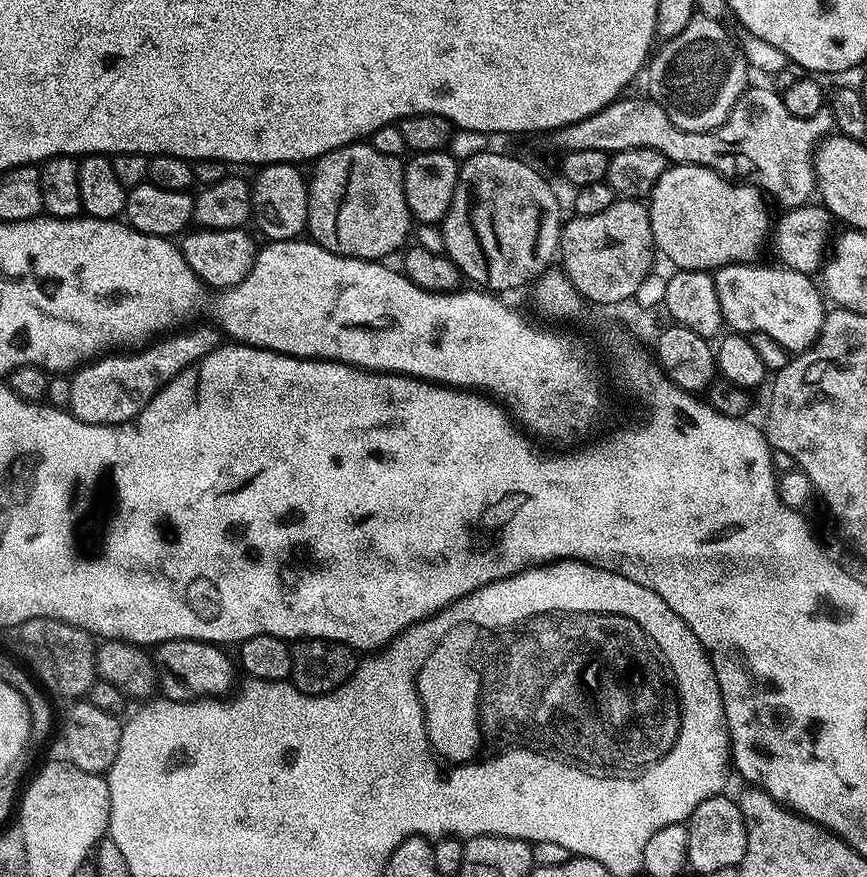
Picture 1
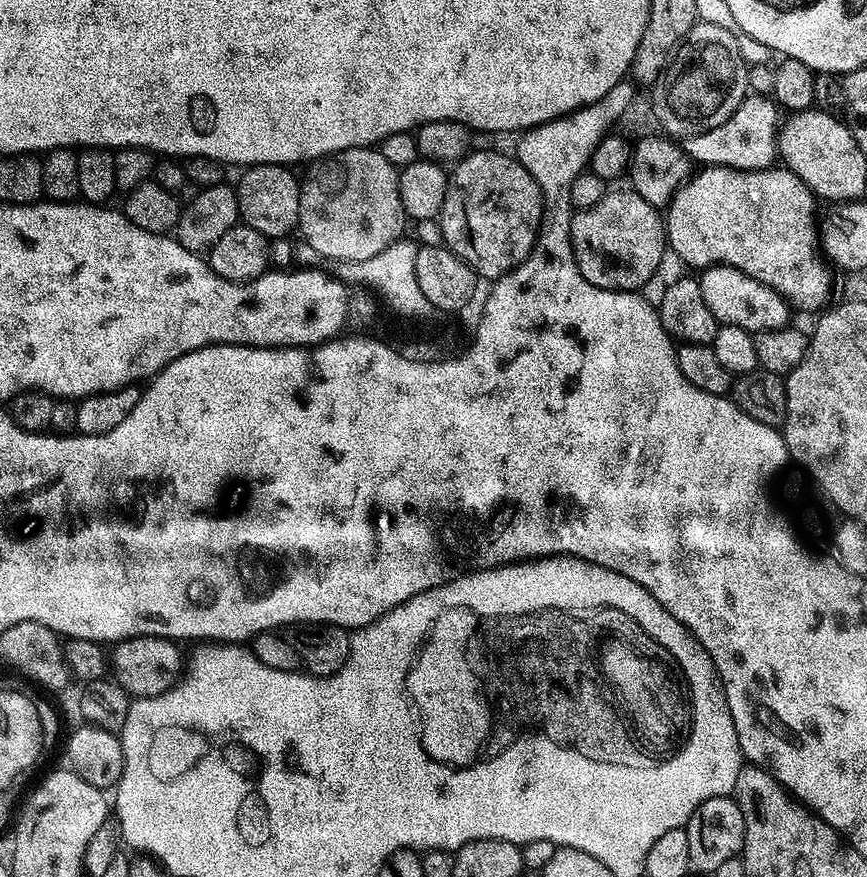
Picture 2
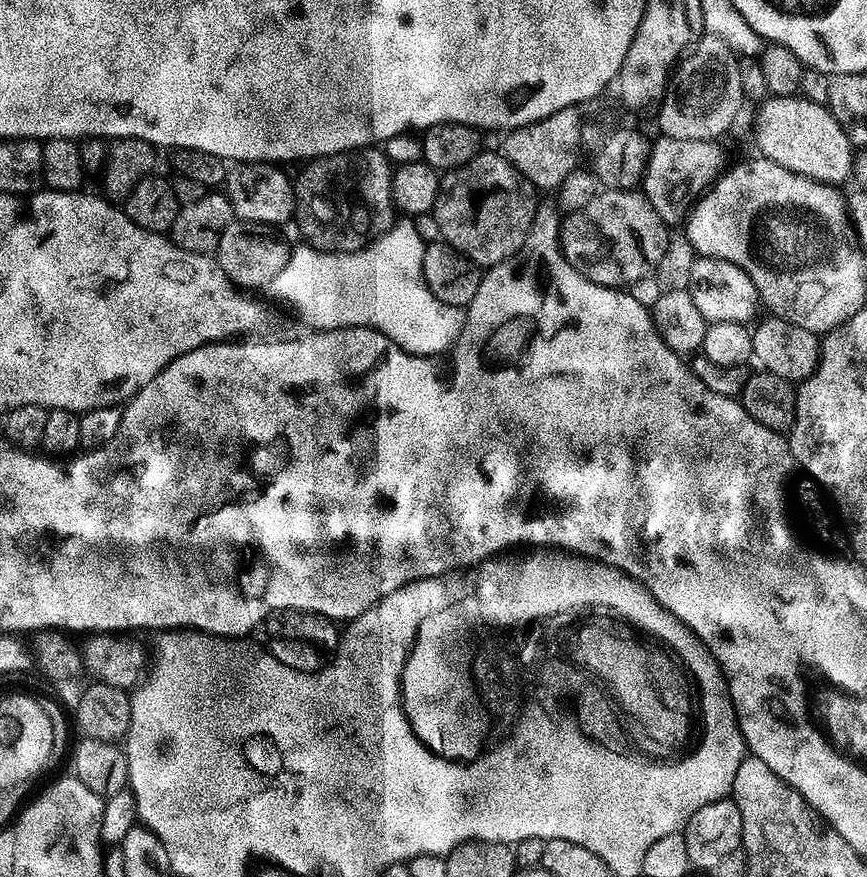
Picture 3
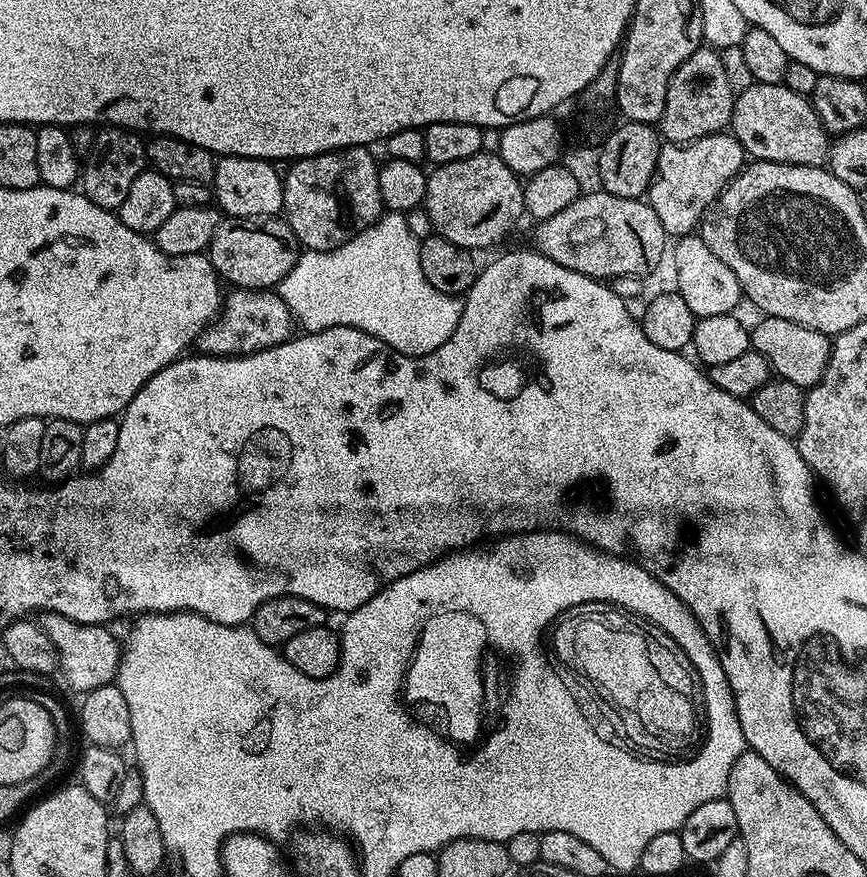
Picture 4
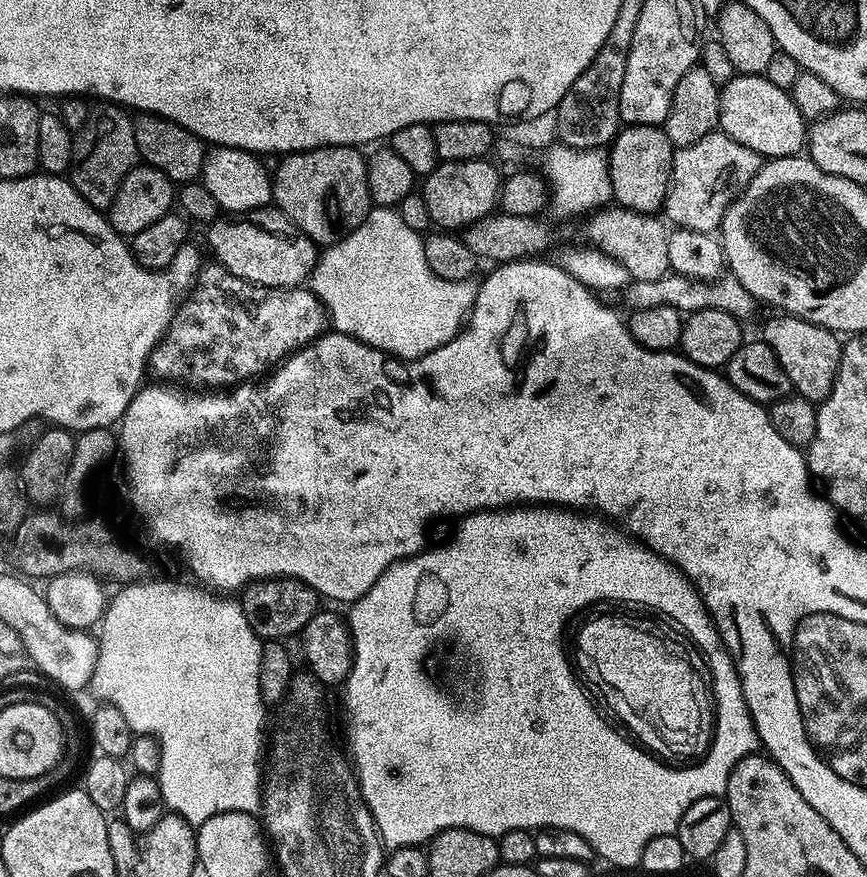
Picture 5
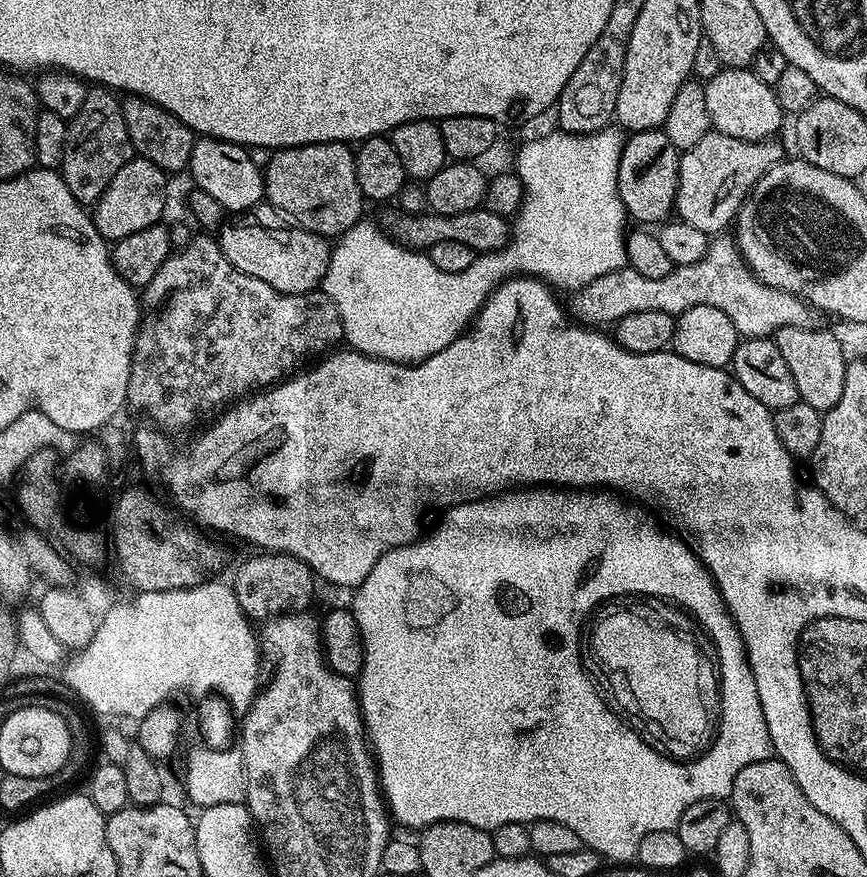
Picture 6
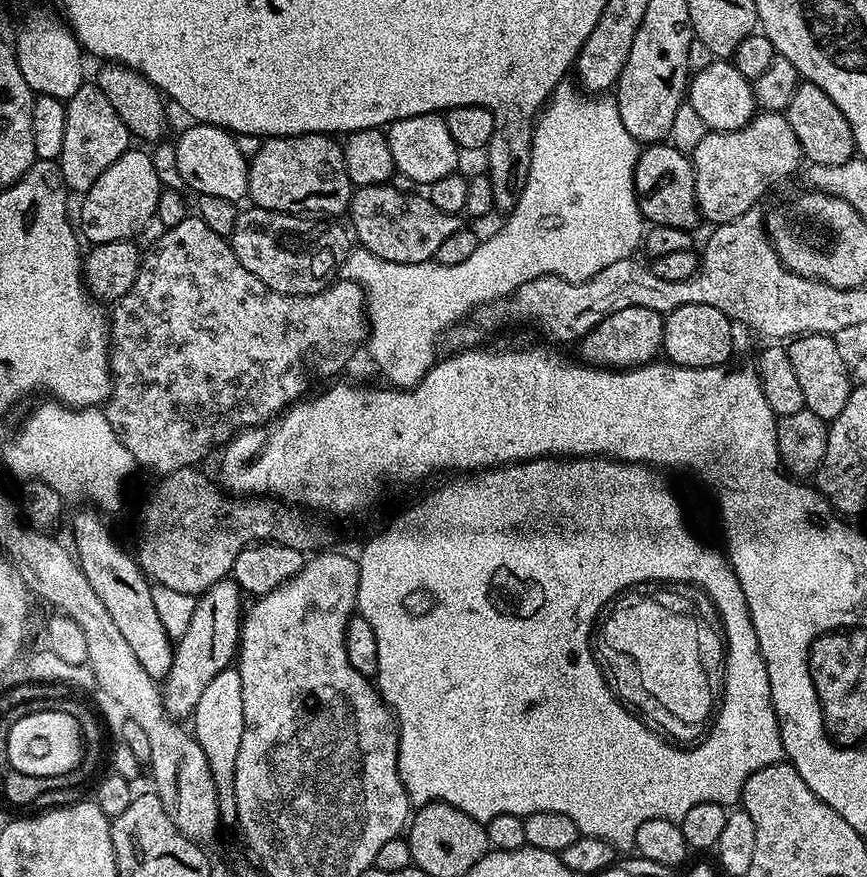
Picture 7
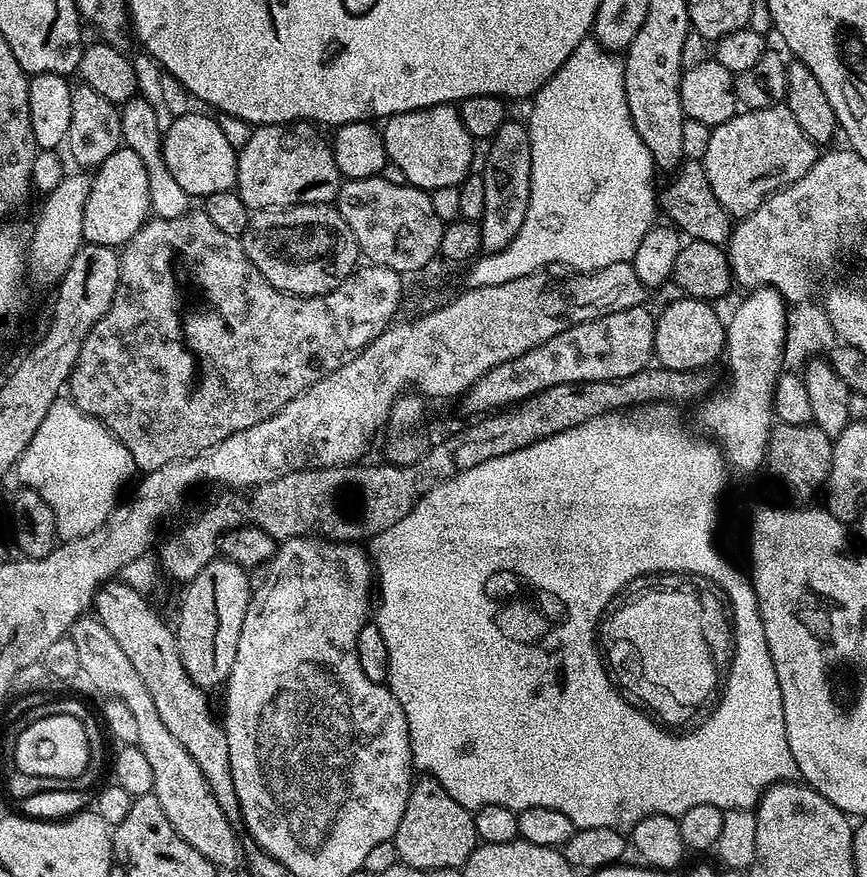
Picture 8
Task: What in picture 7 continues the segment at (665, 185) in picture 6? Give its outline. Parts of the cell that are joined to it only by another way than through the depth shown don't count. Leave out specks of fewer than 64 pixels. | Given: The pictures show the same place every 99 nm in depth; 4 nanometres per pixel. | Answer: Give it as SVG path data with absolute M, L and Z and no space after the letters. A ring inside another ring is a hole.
M650 144L641 151L634 166L634 186L640 213L649 225L692 230L696 223L701 223L700 208L696 205L692 161L689 153L680 152L673 144Z

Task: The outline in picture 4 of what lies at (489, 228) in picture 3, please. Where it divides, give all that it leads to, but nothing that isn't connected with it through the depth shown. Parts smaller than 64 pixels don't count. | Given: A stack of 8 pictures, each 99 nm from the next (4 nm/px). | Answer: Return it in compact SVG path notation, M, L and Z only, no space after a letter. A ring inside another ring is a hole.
M485 150L479 152L474 158L462 158L462 162L450 162L449 164L437 164L428 172L428 181L426 182L426 198L424 199L422 208L427 212L430 222L435 228L435 235L446 238L450 242L454 242L454 246L462 246L469 250L477 250L476 248L492 248L495 244L500 244L512 232L512 227L519 222L520 219L525 219L526 213L524 210L524 184L521 177L510 170L510 166L506 166L506 162L500 159L499 155L490 154L491 151Z

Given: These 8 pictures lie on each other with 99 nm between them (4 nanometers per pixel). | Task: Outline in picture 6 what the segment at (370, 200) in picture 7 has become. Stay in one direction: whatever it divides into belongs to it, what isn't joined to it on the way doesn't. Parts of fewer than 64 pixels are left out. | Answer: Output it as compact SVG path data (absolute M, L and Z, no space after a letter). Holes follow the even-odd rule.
M483 206L470 210L466 214L454 214L453 216L439 216L437 212L428 210L423 215L406 213L401 210L394 211L392 217L386 223L387 231L392 239L399 240L406 248L427 250L438 246L438 242L462 242L470 246L477 254L482 252L497 252L508 242L510 224L507 219L494 214Z

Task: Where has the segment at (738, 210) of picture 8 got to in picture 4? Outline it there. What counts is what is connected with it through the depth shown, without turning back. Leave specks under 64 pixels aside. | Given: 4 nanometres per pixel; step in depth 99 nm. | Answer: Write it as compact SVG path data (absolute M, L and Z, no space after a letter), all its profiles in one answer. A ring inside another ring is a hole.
M727 131L716 132L688 144L661 143L658 166L646 193L646 203L658 214L665 233L679 238L695 233L728 183L745 167L746 153L736 137Z

